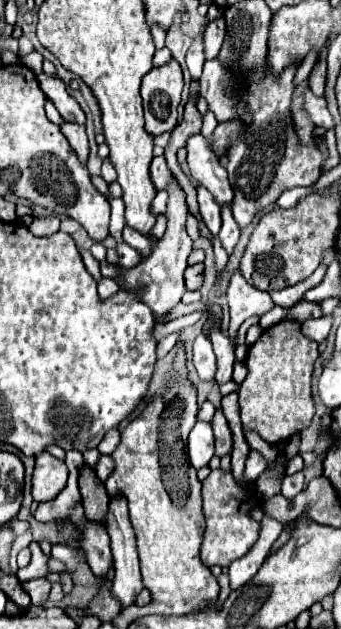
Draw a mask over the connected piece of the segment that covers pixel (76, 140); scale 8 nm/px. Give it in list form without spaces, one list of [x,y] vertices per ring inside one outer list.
[[[62,121],[60,131],[68,137],[68,141],[70,141],[72,149],[76,151],[78,159],[82,163],[88,163],[88,137],[86,137],[84,127],[76,125],[76,123],[70,123],[70,121]]]

